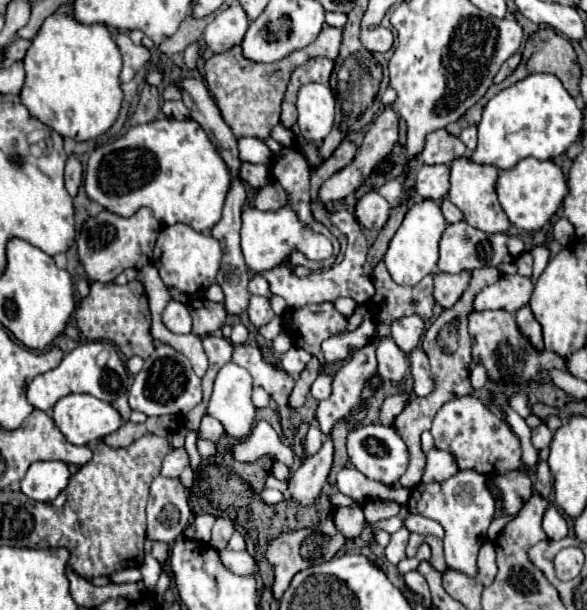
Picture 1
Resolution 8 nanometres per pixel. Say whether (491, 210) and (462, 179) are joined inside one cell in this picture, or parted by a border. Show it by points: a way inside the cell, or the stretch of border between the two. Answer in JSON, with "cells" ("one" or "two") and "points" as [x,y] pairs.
{"cells":"one","points":[[472,200]]}

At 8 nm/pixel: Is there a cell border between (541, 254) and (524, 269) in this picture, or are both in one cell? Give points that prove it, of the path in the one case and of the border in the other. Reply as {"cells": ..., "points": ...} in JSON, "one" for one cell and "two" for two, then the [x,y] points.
{"cells":"two","points":[[530,251],[534,259],[531,278]]}

